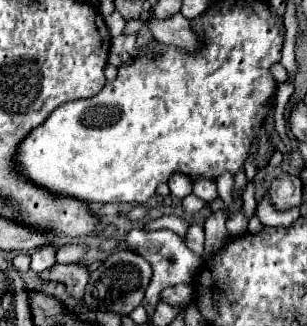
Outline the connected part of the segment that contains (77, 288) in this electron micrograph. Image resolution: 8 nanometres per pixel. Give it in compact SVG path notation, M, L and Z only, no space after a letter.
M54 265L44 273L40 273L42 281L62 281L68 287L70 297L74 297L76 301L82 299L88 277L90 273L82 265Z

